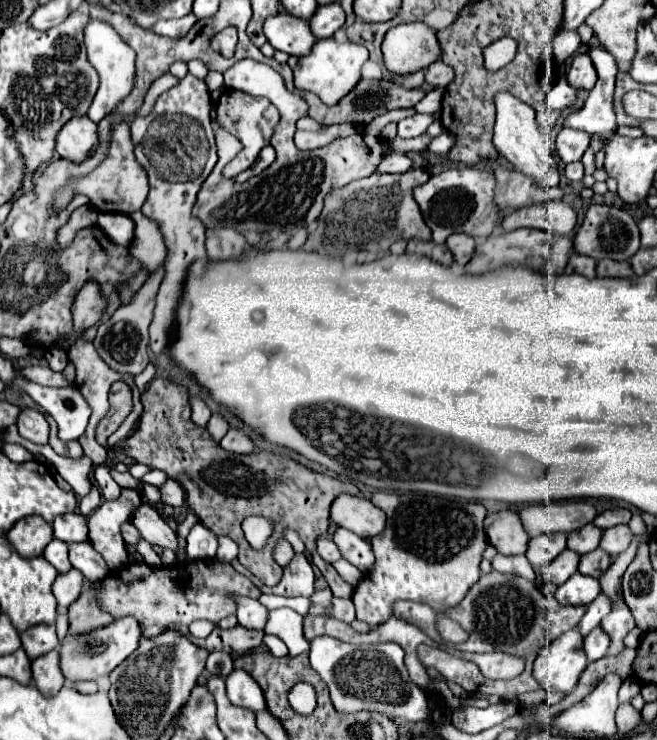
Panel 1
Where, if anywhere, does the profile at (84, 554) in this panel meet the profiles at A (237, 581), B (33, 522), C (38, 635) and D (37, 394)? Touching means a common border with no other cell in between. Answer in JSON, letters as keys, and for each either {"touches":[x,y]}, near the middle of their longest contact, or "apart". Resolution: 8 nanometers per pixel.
{"A":{"touches":[103,577]},"B":"apart","C":"apart","D":"apart"}

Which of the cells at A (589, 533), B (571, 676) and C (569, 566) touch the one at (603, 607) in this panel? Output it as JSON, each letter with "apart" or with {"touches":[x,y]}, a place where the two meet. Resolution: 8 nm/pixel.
{"A":"apart","B":{"touches":[579,632]},"C":"apart"}

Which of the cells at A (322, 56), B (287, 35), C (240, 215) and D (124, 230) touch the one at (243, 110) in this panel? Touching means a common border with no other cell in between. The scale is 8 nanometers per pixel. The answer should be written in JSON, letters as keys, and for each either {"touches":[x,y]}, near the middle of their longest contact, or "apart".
{"A":"apart","B":"apart","C":{"touches":[265,98]},"D":"apart"}

